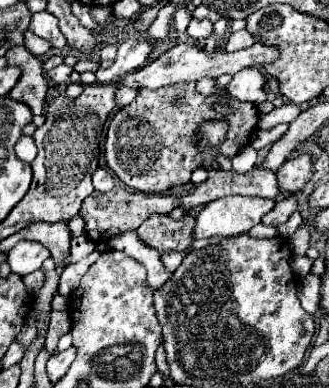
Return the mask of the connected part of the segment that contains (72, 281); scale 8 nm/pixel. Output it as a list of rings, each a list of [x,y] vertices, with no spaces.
[[[95,250],[88,258],[83,260],[83,263],[78,261],[67,265],[59,280],[59,293],[63,296],[71,296],[71,293],[79,286],[82,277],[88,271],[89,267],[97,261],[101,254],[102,252],[99,250]]]

